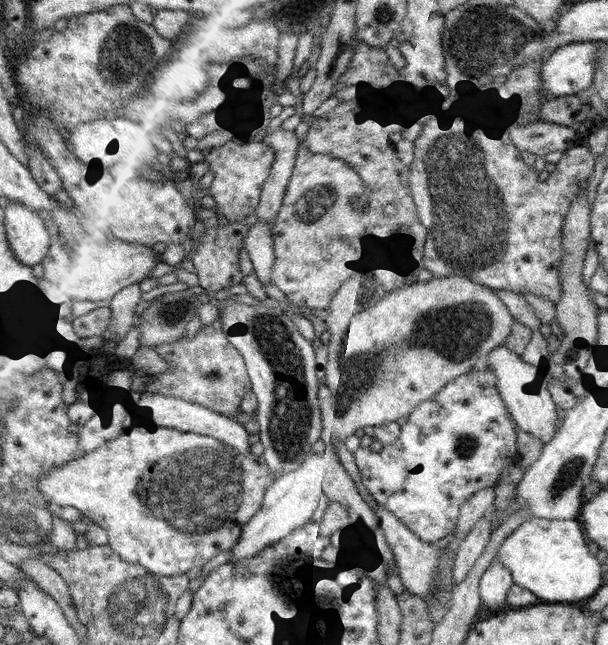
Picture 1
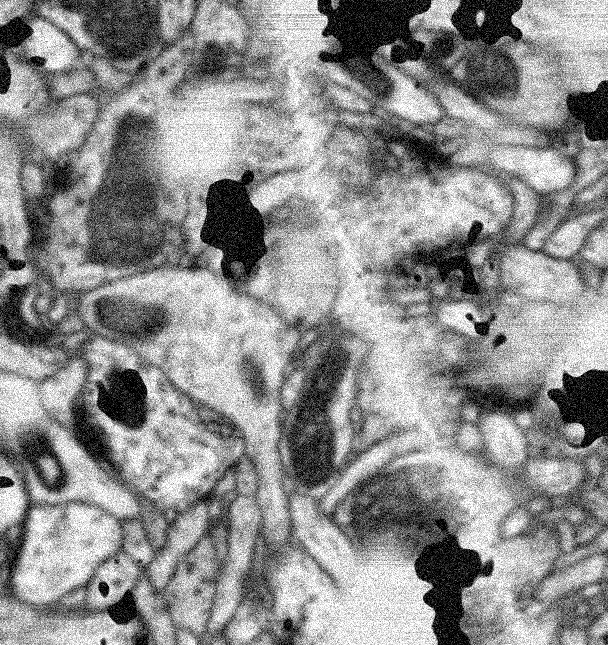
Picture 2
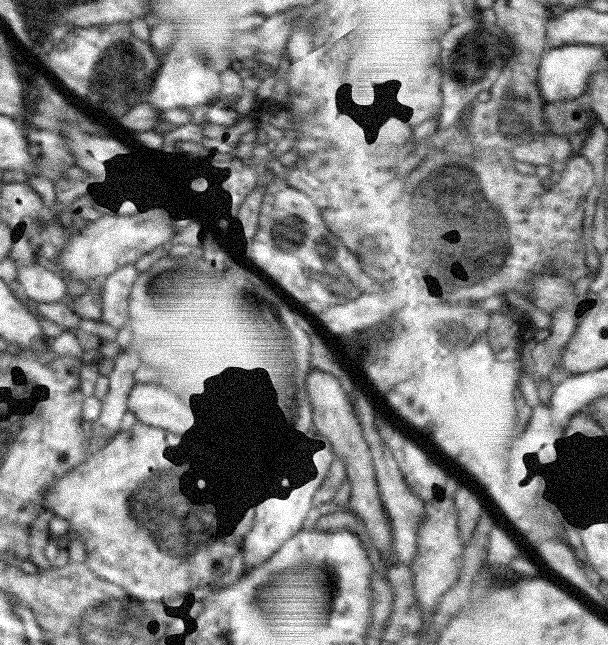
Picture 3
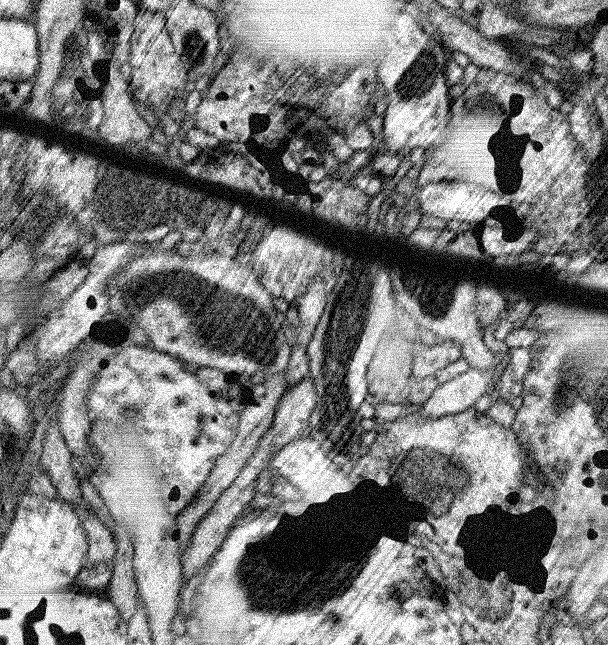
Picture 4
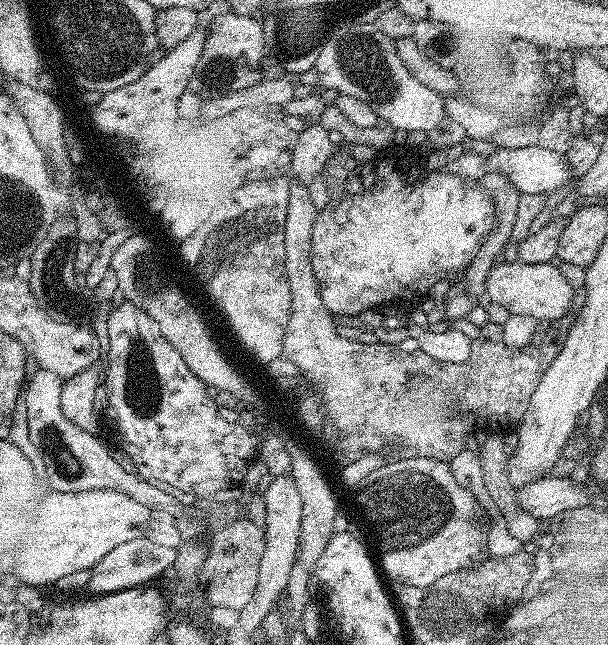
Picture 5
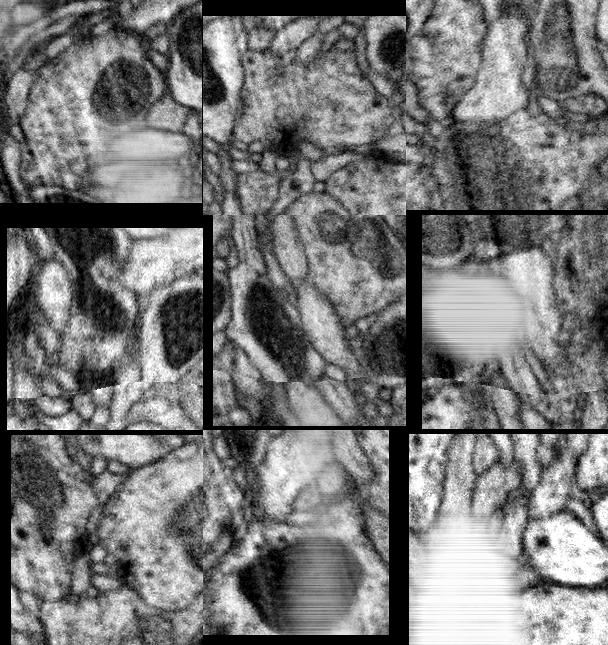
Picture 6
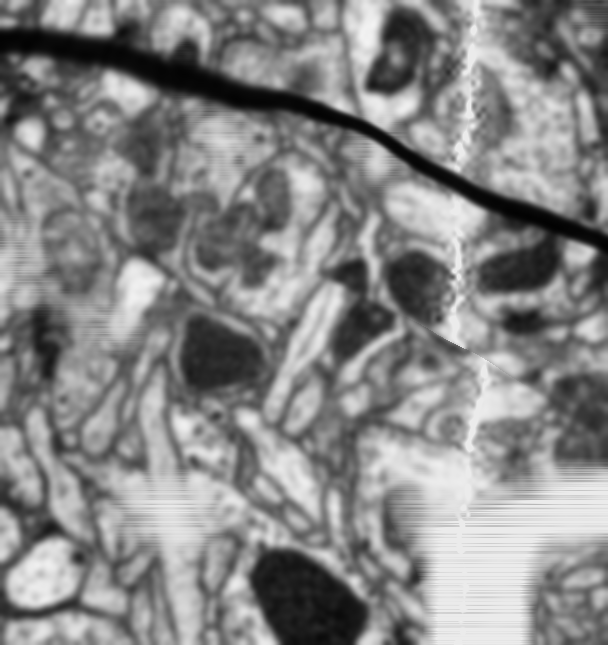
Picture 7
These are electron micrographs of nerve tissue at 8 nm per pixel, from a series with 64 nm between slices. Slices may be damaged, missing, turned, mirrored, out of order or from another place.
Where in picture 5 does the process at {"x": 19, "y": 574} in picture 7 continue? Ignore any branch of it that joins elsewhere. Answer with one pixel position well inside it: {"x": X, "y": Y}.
{"x": 73, "y": 532}

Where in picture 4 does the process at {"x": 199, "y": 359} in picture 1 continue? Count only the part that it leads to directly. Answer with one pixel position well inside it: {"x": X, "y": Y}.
{"x": 390, "y": 376}

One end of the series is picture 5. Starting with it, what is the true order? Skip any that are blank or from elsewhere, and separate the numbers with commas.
5, 2, 1, 3, 4, 6, 7

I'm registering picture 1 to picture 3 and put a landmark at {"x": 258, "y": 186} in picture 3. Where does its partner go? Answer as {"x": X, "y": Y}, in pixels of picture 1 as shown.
{"x": 282, "y": 164}

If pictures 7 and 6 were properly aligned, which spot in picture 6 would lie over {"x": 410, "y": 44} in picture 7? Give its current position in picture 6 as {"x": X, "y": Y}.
{"x": 186, "y": 34}

